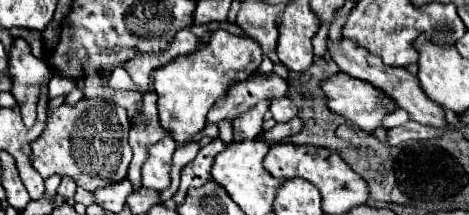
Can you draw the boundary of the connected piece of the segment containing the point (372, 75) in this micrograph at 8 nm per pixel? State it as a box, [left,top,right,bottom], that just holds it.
[327,40,445,128]

